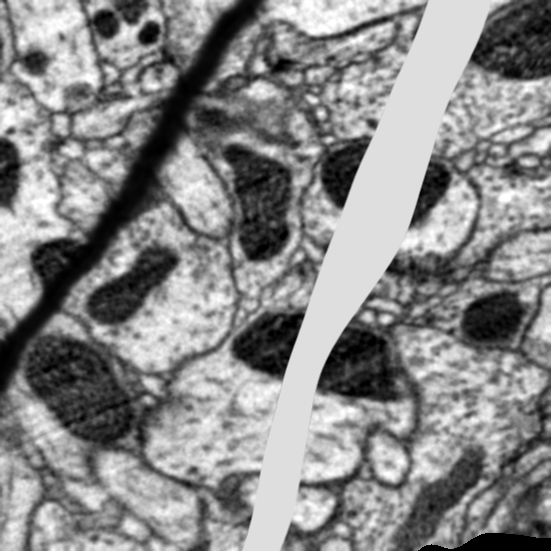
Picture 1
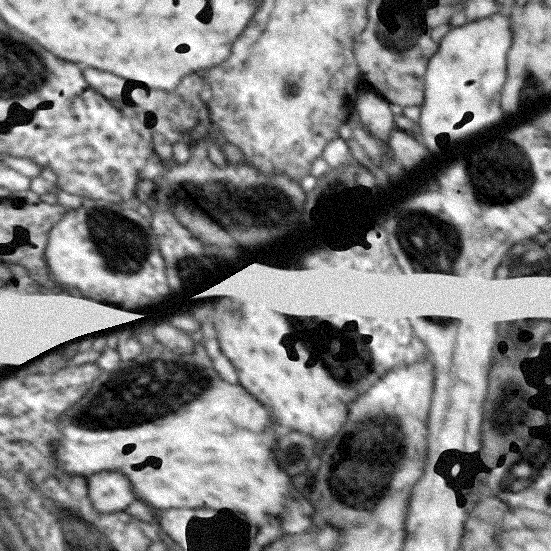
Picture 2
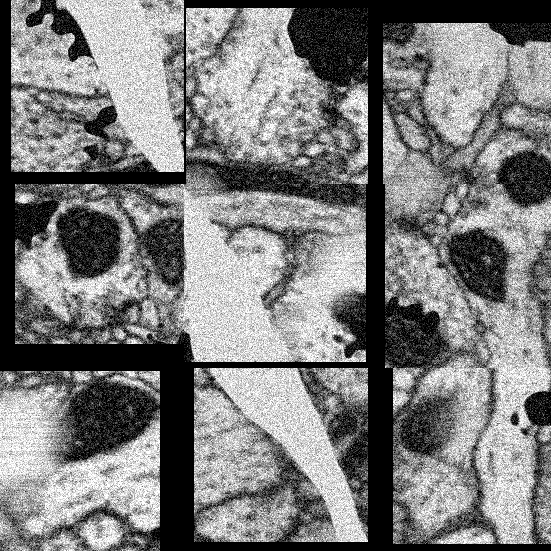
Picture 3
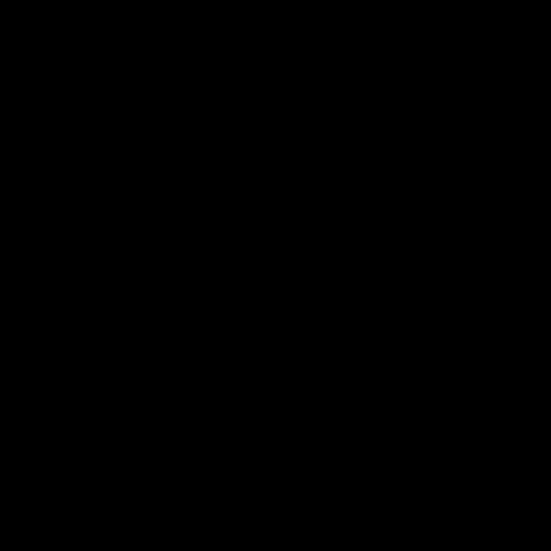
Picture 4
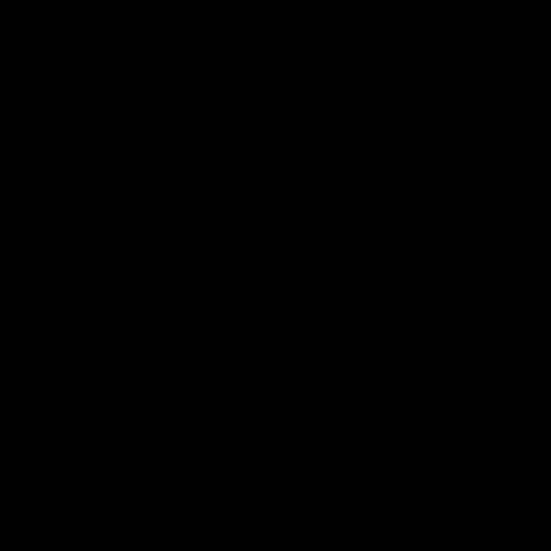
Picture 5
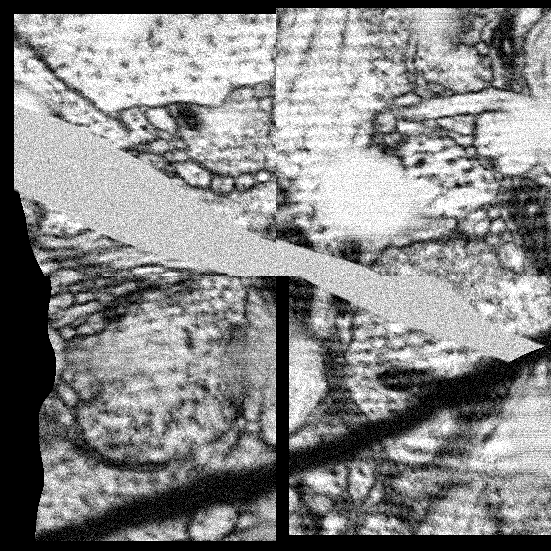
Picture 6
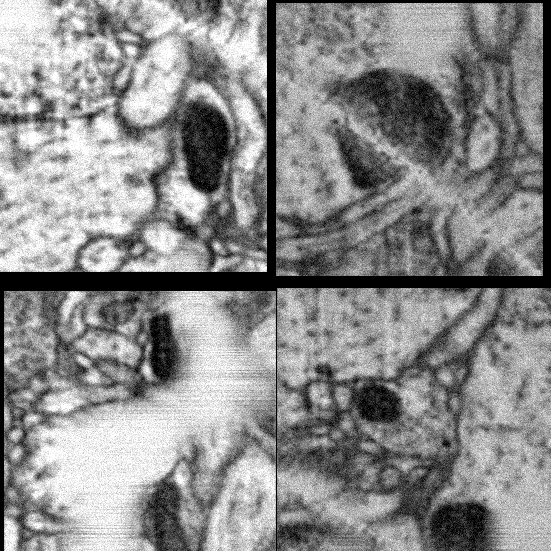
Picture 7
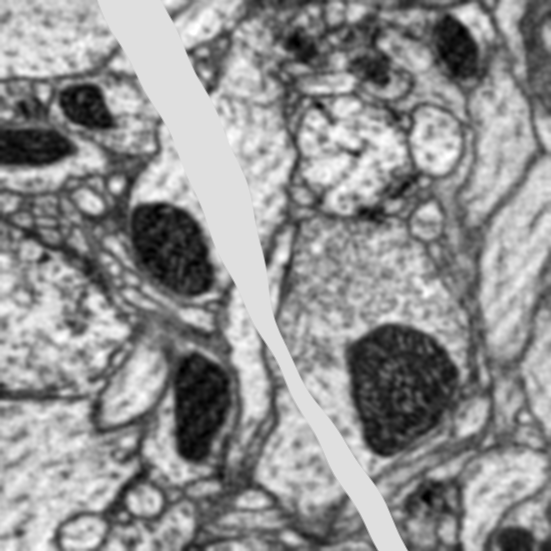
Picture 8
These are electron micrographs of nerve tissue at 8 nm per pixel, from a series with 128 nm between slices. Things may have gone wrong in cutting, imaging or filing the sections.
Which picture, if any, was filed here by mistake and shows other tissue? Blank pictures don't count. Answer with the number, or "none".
none

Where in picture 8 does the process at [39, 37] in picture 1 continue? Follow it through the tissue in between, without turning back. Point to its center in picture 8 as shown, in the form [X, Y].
[434, 142]

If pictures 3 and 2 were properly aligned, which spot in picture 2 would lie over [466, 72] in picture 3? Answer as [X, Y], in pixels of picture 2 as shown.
[461, 102]

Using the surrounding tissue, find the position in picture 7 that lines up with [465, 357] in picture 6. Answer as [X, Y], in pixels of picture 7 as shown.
[357, 57]

